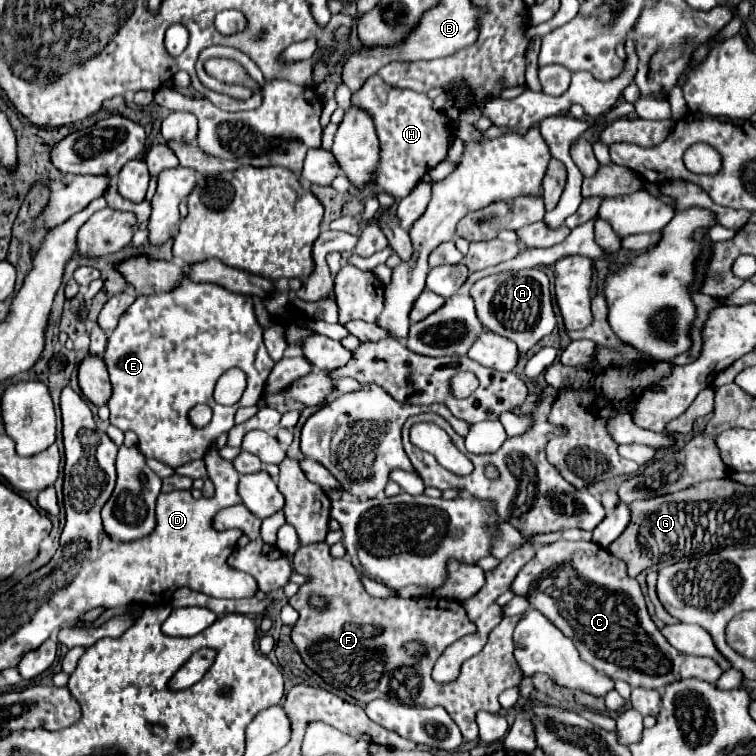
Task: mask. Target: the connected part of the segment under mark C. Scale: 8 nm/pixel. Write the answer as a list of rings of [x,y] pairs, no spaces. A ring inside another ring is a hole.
[[[558,540],[550,546],[542,546],[536,550],[536,556],[532,562],[528,562],[512,582],[510,590],[516,596],[524,596],[532,608],[536,608],[540,614],[544,614],[564,636],[568,636],[576,650],[580,652],[582,660],[594,666],[596,670],[604,672],[612,680],[624,680],[632,688],[652,688],[660,690],[676,680],[686,680],[686,678],[700,678],[708,680],[714,684],[722,670],[720,666],[710,660],[710,658],[700,658],[700,656],[684,656],[682,652],[676,652],[660,630],[654,626],[648,610],[644,596],[640,592],[640,586],[634,578],[626,574],[626,564],[624,560],[612,556],[604,548],[600,548],[594,542],[568,542],[568,540]]]

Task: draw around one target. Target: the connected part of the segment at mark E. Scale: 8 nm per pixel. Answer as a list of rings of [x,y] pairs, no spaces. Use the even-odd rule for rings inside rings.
[[[184,280],[180,288],[172,292],[160,292],[156,296],[138,296],[136,302],[124,312],[116,330],[108,338],[108,348],[104,352],[104,362],[108,366],[112,382],[112,398],[108,400],[110,424],[118,426],[122,432],[132,430],[138,436],[138,450],[146,458],[158,458],[172,468],[186,462],[204,458],[214,438],[222,432],[228,432],[234,426],[234,414],[238,406],[218,406],[214,402],[214,386],[218,378],[230,370],[240,368],[248,376],[246,388],[246,406],[258,404],[264,392],[266,378],[274,366],[274,360],[268,356],[262,340],[264,328],[258,322],[254,310],[254,298],[228,292],[218,284],[194,284]],[[196,404],[208,404],[214,410],[212,422],[198,430],[188,422],[188,410]]]

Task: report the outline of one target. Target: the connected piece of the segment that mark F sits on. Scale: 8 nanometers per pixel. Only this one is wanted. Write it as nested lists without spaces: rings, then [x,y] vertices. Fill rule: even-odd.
[[[326,542],[302,546],[294,560],[294,570],[298,574],[310,576],[310,582],[300,586],[300,590],[288,600],[288,604],[300,614],[298,622],[292,628],[292,642],[296,644],[298,654],[302,656],[304,664],[314,670],[324,682],[330,686],[346,692],[358,702],[372,702],[376,698],[386,698],[396,704],[406,704],[406,706],[444,706],[454,722],[458,725],[465,741],[472,741],[478,738],[478,726],[474,722],[474,716],[478,710],[486,712],[498,712],[498,696],[514,688],[522,682],[524,674],[520,672],[520,666],[514,660],[514,642],[512,642],[512,632],[516,624],[520,622],[520,616],[510,616],[504,618],[488,636],[486,646],[482,652],[472,656],[462,664],[460,676],[448,684],[436,684],[432,680],[432,668],[436,664],[436,658],[442,656],[442,652],[460,640],[466,634],[474,634],[476,626],[468,620],[464,608],[456,600],[444,600],[440,602],[434,596],[428,598],[374,598],[366,594],[366,590],[360,584],[360,578],[356,570],[352,568],[352,562],[348,558],[334,558],[330,556],[330,546]],[[312,596],[322,598],[326,604],[322,608],[312,608],[308,600]]]

